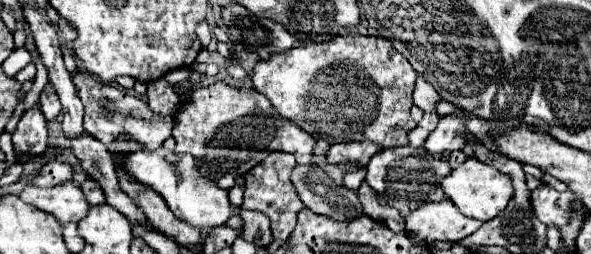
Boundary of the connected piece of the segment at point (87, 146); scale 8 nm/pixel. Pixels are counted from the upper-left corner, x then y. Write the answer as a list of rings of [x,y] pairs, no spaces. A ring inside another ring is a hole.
[[[85,131],[79,137],[67,137],[67,145],[73,151],[73,155],[79,159],[83,171],[87,171],[87,175],[101,185],[105,193],[105,201],[109,205],[121,211],[129,221],[139,221],[139,223],[145,221],[143,211],[135,207],[133,201],[121,191],[111,153],[101,141],[95,141],[95,137],[87,135]]]

